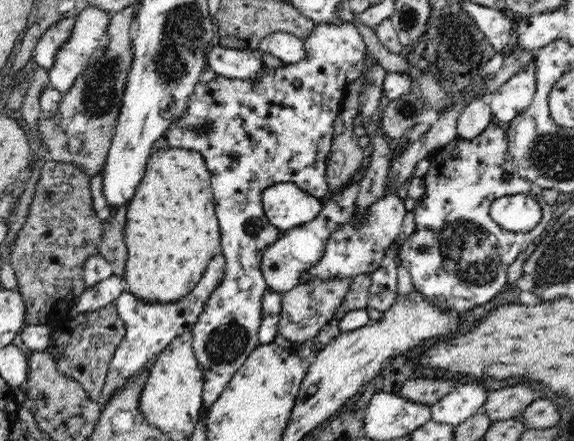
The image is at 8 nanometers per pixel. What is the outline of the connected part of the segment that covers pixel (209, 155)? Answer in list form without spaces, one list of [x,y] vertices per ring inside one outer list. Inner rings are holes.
[[[353,23],[338,25],[316,24],[305,39],[302,61],[268,67],[262,65],[251,79],[226,78],[206,69],[199,78],[184,113],[164,132],[167,147],[198,152],[211,173],[211,190],[215,214],[222,231],[222,255],[226,276],[222,285],[212,293],[194,325],[193,350],[203,375],[203,407],[206,410],[220,397],[230,378],[246,358],[258,347],[258,330],[262,324],[261,299],[268,291],[261,271],[264,249],[270,247],[280,230],[268,223],[261,195],[266,188],[278,183],[294,183],[319,200],[330,194],[326,179],[326,157],[334,133],[332,126],[339,115],[347,91],[346,73],[354,63],[363,62],[367,44]]]

